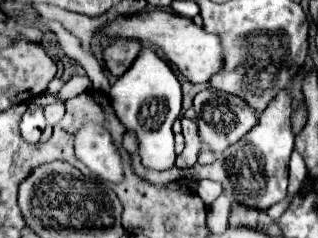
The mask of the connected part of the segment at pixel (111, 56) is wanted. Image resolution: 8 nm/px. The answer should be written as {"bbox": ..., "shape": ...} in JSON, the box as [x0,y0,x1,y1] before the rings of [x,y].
{"bbox":[104,38,140,76],"shape":[[[118,38],[104,48],[104,64],[110,74],[122,76],[140,52],[140,42],[130,38]]]}

